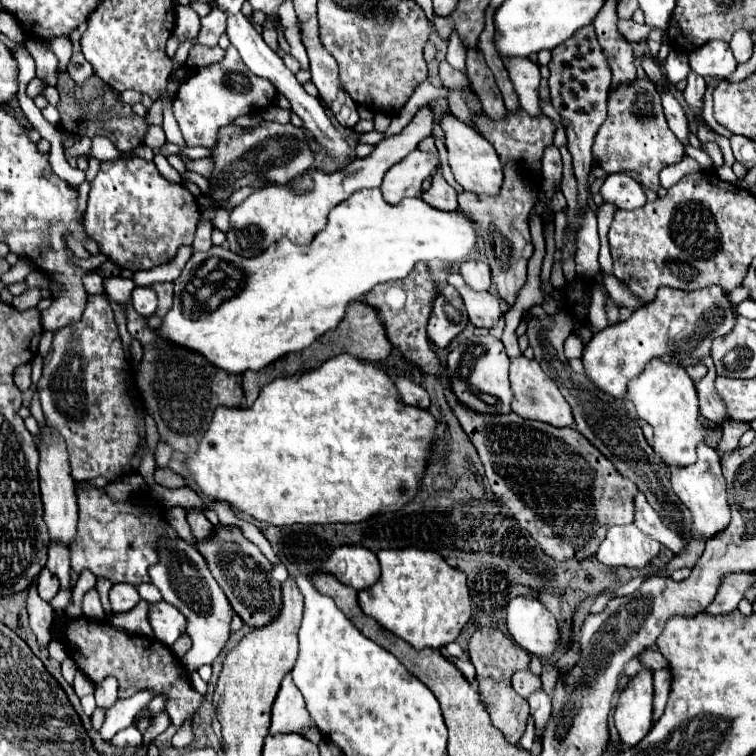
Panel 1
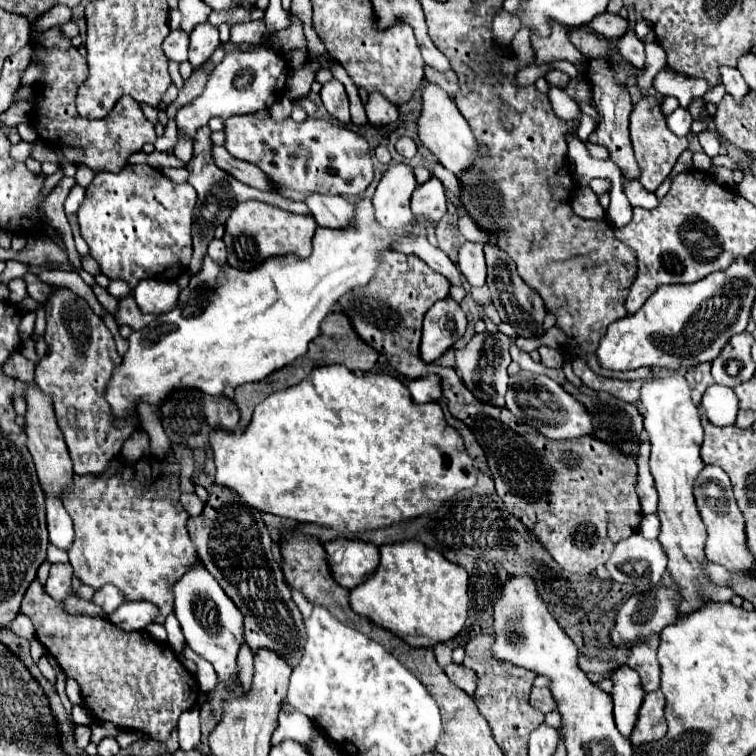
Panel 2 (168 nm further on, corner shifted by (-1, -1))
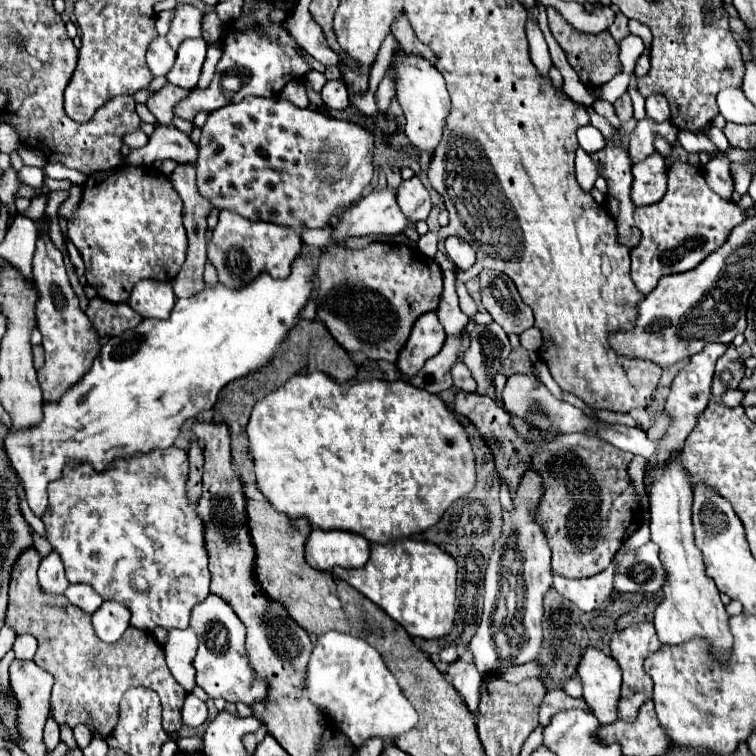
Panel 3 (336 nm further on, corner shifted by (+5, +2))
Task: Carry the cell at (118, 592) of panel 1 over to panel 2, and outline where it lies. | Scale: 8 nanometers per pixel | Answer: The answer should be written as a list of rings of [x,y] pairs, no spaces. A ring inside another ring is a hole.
[[[105,584],[103,588],[99,588],[97,592],[95,592],[95,600],[93,600],[95,604],[99,604],[105,612],[115,612],[123,602],[125,602],[125,594],[123,592],[119,592],[115,586],[111,586],[111,584]]]

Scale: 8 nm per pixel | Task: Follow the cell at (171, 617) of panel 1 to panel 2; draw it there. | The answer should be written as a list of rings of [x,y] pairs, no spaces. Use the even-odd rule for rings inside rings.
[[[137,600],[137,602],[123,602],[119,610],[111,614],[111,622],[121,626],[123,630],[143,630],[145,626],[153,624],[159,618],[159,608],[151,602]]]

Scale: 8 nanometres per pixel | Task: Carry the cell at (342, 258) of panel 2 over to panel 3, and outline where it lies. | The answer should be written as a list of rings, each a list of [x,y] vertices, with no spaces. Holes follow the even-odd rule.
[[[297,257],[287,279],[273,279],[261,273],[247,287],[231,291],[221,287],[205,289],[189,299],[177,299],[167,321],[143,319],[135,329],[111,337],[99,351],[93,367],[67,393],[53,403],[43,403],[43,421],[37,427],[9,431],[5,437],[5,453],[13,465],[31,511],[41,517],[49,505],[47,485],[63,475],[63,467],[73,461],[89,463],[97,473],[113,469],[115,461],[145,455],[153,449],[167,449],[175,443],[181,425],[201,411],[213,409],[217,393],[233,379],[263,367],[281,347],[295,317],[311,295],[313,267],[311,261]]]

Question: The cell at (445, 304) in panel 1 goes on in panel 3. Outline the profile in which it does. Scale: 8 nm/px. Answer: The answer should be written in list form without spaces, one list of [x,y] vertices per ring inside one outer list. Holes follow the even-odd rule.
[[[433,311],[421,315],[413,325],[413,331],[395,363],[401,377],[411,379],[413,375],[417,375],[417,371],[425,365],[425,361],[437,355],[437,351],[441,351],[443,343],[445,343],[445,329],[439,323],[437,315]]]

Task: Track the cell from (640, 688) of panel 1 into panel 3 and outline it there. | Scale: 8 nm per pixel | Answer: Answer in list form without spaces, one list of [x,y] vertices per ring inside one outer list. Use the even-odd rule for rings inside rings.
[[[585,649],[577,663],[577,675],[583,681],[583,699],[597,719],[607,725],[617,719],[617,701],[621,695],[621,669],[599,649]]]

